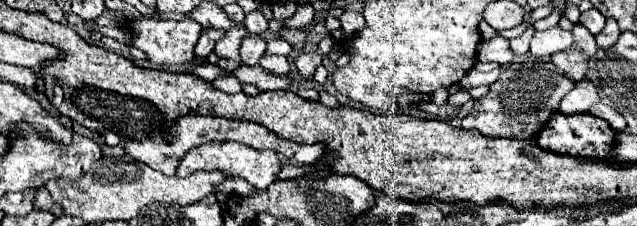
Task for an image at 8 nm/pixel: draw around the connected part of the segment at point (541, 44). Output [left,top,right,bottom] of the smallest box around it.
[531,27,573,57]

